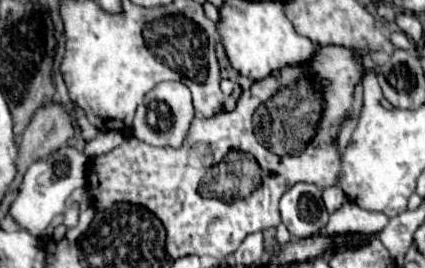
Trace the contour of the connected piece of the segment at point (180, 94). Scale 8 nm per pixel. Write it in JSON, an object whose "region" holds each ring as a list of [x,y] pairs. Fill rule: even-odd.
{"region":[[[159,82],[147,96],[143,106],[137,108],[131,134],[151,146],[173,146],[179,148],[185,140],[189,124],[193,120],[191,92],[181,82]]]}

